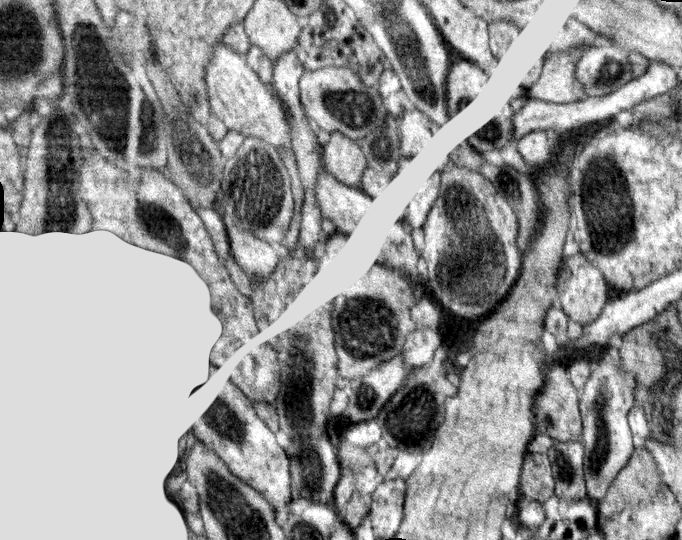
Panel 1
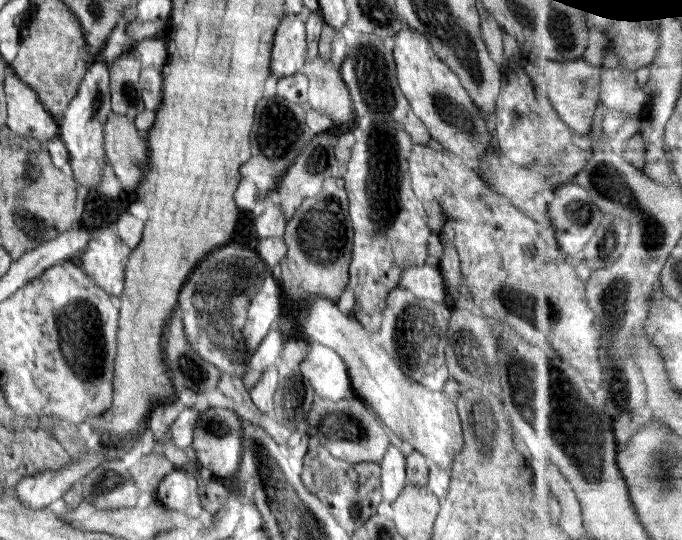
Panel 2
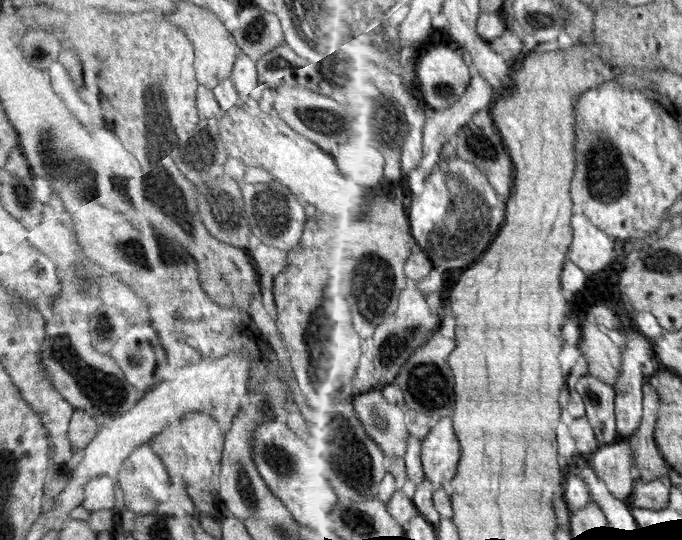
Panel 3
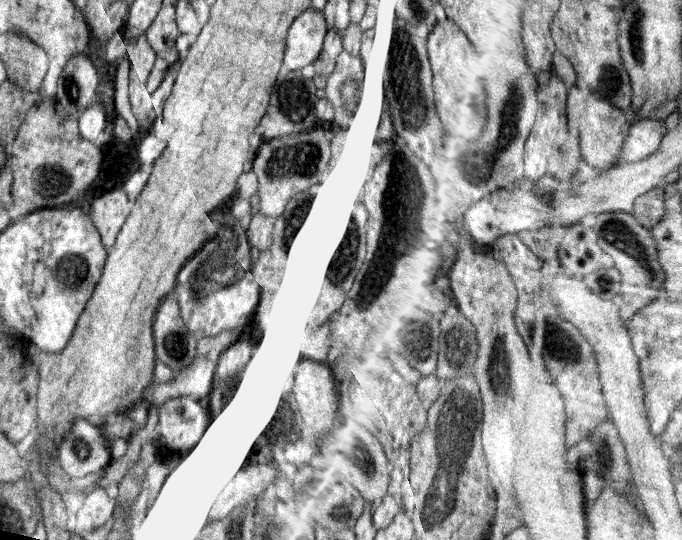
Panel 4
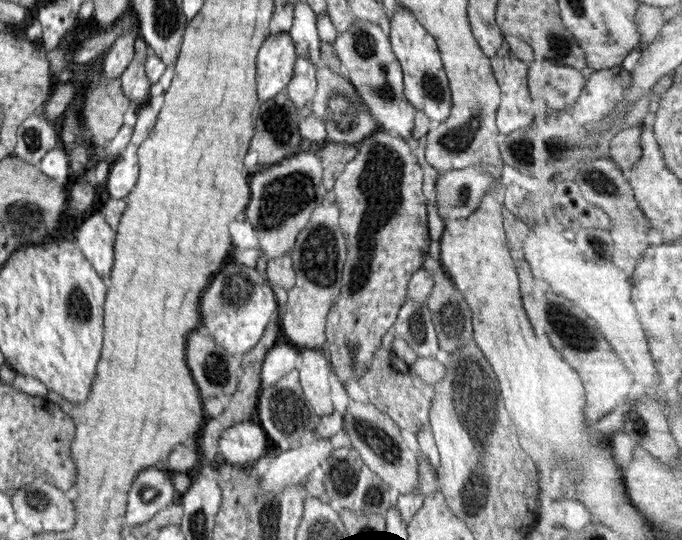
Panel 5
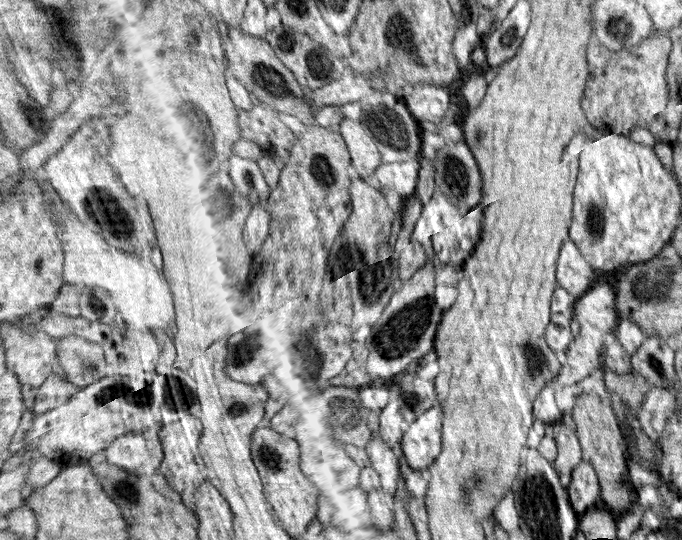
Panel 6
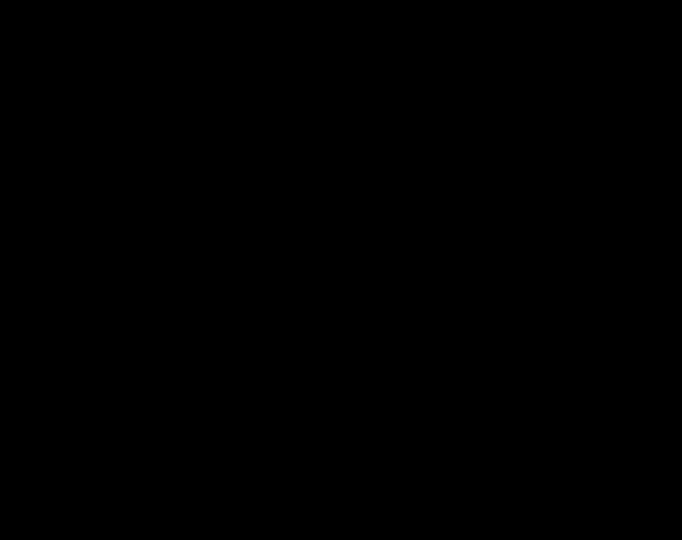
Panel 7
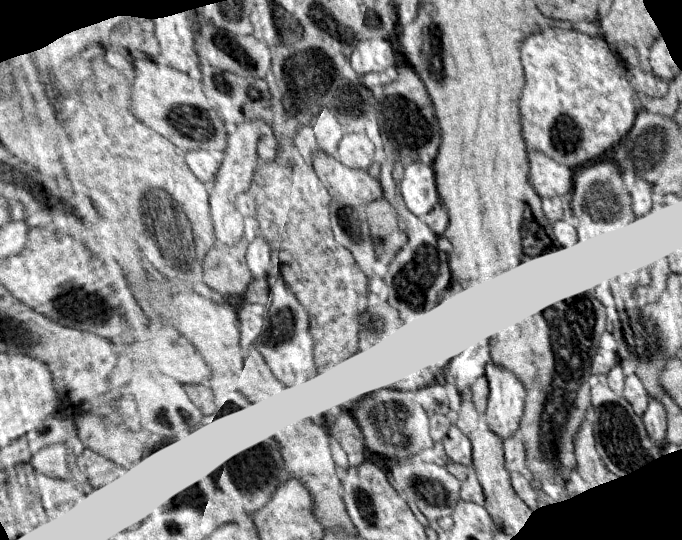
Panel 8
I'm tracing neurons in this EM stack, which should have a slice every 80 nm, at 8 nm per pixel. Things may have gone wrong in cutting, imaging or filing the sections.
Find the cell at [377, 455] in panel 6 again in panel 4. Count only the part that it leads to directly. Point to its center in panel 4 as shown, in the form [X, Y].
[336, 13]

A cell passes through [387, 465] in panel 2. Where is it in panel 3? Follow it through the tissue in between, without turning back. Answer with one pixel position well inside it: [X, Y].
[243, 76]

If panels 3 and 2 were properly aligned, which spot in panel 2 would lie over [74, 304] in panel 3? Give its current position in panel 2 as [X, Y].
[630, 275]

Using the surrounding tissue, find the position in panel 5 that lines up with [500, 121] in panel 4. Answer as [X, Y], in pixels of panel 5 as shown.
[471, 106]

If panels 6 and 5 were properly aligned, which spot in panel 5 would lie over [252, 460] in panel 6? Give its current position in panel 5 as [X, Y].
[444, 76]

